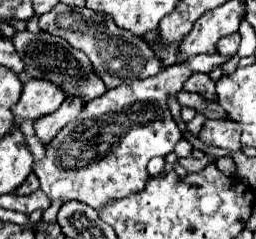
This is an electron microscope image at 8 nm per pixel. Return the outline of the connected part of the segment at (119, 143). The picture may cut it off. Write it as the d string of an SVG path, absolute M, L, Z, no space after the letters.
M221 53L195 55L161 69L155 77L119 85L109 89L103 97L87 101L79 117L73 123L69 121L55 139L45 145L45 157L33 165L41 191L51 199L51 209L43 213L43 219L55 221L57 211L65 201L75 199L99 209L99 205L105 205L107 201L141 193L149 177L145 169L147 161L155 155L169 155L183 137L167 109L167 99L177 95L193 73L203 71L209 75L225 61L229 61L229 57Z

